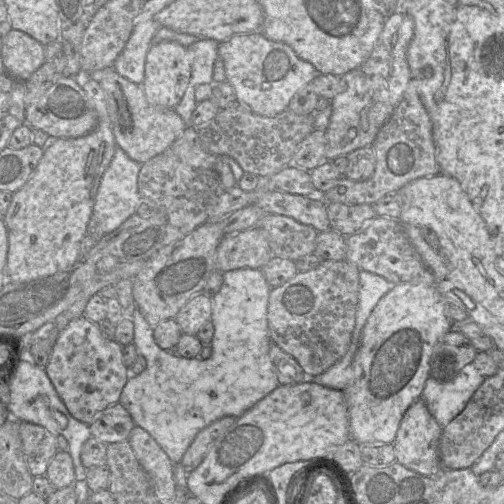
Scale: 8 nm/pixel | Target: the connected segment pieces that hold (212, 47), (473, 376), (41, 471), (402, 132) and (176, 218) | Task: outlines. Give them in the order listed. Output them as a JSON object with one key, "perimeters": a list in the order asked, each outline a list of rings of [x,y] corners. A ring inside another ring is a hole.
{"perimeters":[[[[199,39],[188,47],[192,53],[191,84],[213,83],[213,68],[218,58],[219,44],[212,39]]],[[[472,362],[449,382],[441,383],[430,376],[425,383],[422,399],[444,428],[464,410],[485,379]]],[[[29,422],[19,423],[19,435],[30,474],[33,477],[44,476],[49,462],[58,452],[57,436],[43,426]]],[[[410,79],[402,99],[372,144],[376,156],[373,175],[365,181],[342,177],[331,189],[320,194],[326,204],[373,205],[386,194],[397,192],[415,179],[441,173],[441,167],[436,159],[432,122],[419,97],[416,80]]],[[[187,126],[177,140],[164,152],[141,164],[138,174],[138,192],[141,198],[152,201],[167,217],[161,248],[184,238],[207,222],[224,192],[216,171],[217,156],[202,147],[198,130]]]]}

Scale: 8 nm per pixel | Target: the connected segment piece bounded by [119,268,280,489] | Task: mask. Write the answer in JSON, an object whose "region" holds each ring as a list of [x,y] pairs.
{"region":[[[241,268],[241,269],[235,269],[235,270],[231,270],[231,271],[227,271],[227,272],[223,273],[223,284],[222,284],[222,287],[221,287],[220,291],[216,295],[214,295],[213,298],[212,298],[211,322],[214,325],[214,335],[213,335],[213,339],[212,339],[212,341],[210,343],[210,346],[212,348],[212,355],[207,360],[202,360],[200,358],[184,358],[184,357],[181,357],[181,356],[179,356],[177,354],[176,349],[175,350],[164,350],[164,349],[160,348],[156,344],[156,342],[154,340],[154,336],[153,336],[154,329],[145,320],[145,318],[141,314],[140,310],[136,309],[136,304],[135,304],[135,310],[134,310],[134,313],[133,313],[133,316],[132,316],[132,319],[131,319],[132,322],[133,322],[133,325],[134,325],[134,340],[133,340],[133,344],[136,346],[138,354],[142,355],[146,359],[147,367],[141,374],[137,375],[136,377],[129,377],[126,385],[124,386],[124,388],[122,390],[122,393],[121,393],[121,396],[120,396],[120,399],[119,399],[119,403],[121,403],[124,406],[124,408],[129,412],[129,414],[132,417],[135,425],[143,428],[144,430],[146,430],[155,439],[155,441],[161,446],[161,448],[164,450],[164,452],[168,455],[168,457],[170,458],[171,462],[174,464],[174,478],[175,478],[176,484],[177,484],[177,486],[179,488],[187,489],[187,475],[188,475],[188,473],[184,470],[184,468],[182,467],[180,462],[181,462],[182,457],[184,456],[185,452],[187,451],[189,446],[194,441],[194,439],[197,436],[197,434],[200,431],[202,431],[204,428],[209,426],[210,424],[214,423],[215,421],[217,421],[217,420],[219,420],[219,419],[221,419],[221,418],[223,418],[225,416],[233,416],[235,418],[239,418],[244,413],[246,413],[249,409],[251,409],[255,404],[257,404],[261,399],[263,399],[265,396],[267,396],[272,391],[274,391],[278,386],[280,386],[278,378],[277,378],[277,375],[276,375],[275,370],[274,370],[274,365],[273,365],[272,360],[270,358],[270,347],[272,345],[272,340],[271,340],[271,337],[270,337],[270,332],[269,332],[269,327],[268,327],[268,301],[269,301],[270,291],[271,291],[271,287],[267,283],[267,281],[265,279],[264,274],[263,274],[261,269]]]}

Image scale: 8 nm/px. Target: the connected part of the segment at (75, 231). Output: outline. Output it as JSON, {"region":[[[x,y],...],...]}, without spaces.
{"region":[[[80,72],[74,78],[97,112],[97,125],[92,132],[82,137],[50,140],[29,180],[13,193],[12,201],[3,216],[8,231],[6,262],[6,279],[8,281],[31,282],[58,272],[67,271],[79,260],[80,243],[87,235],[87,226],[92,216],[98,187],[116,150],[116,142],[107,110],[106,94],[100,84],[92,79],[89,74],[85,74],[85,79],[82,78],[82,75],[83,72]]]}

